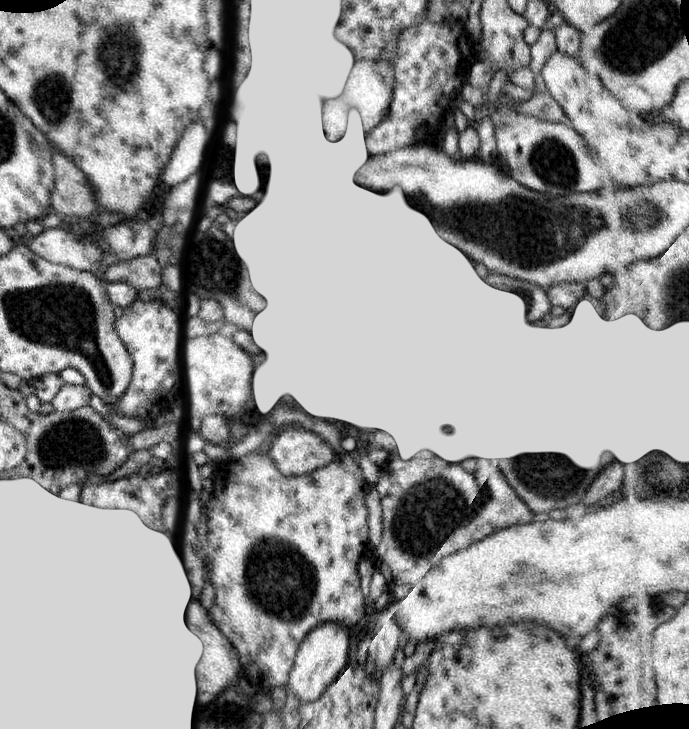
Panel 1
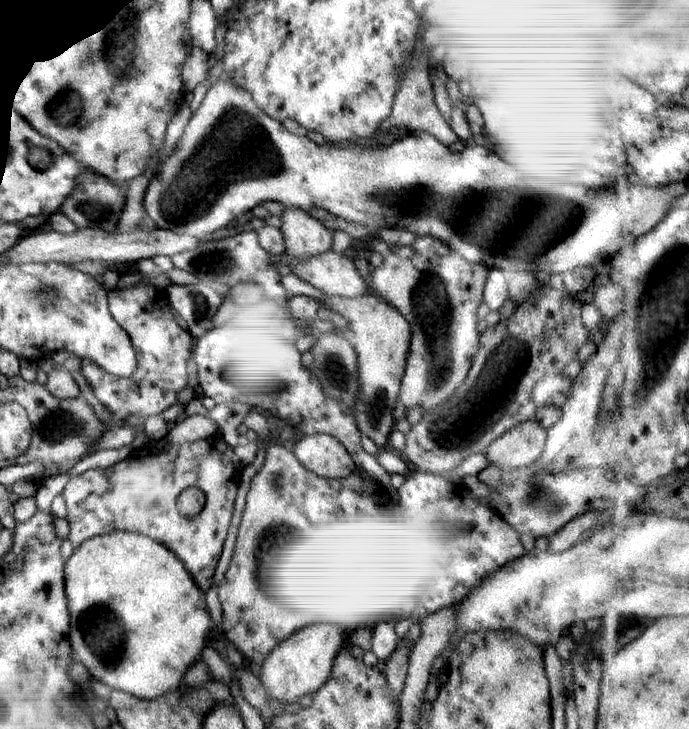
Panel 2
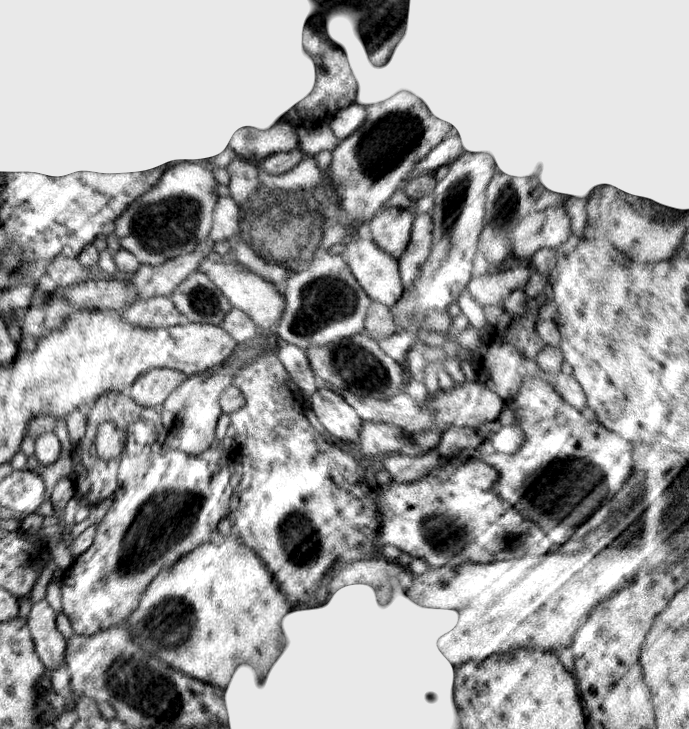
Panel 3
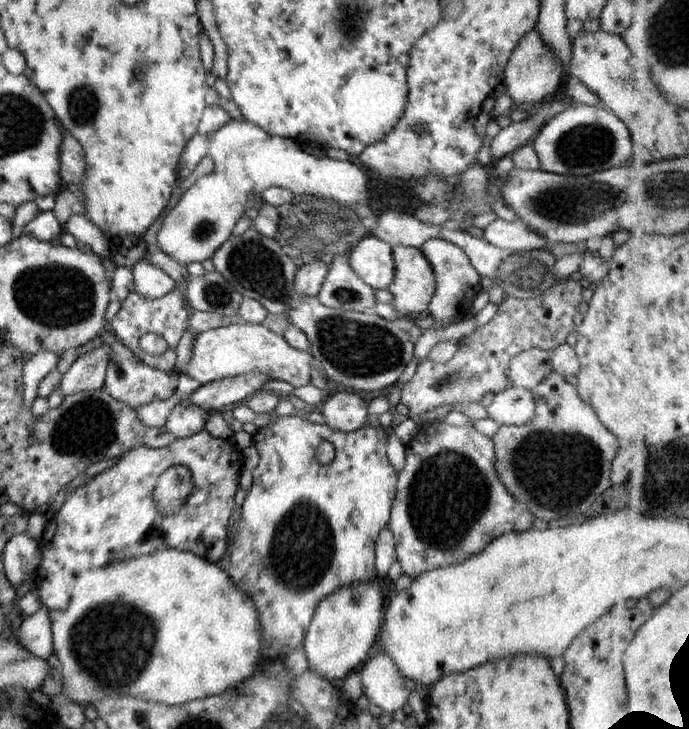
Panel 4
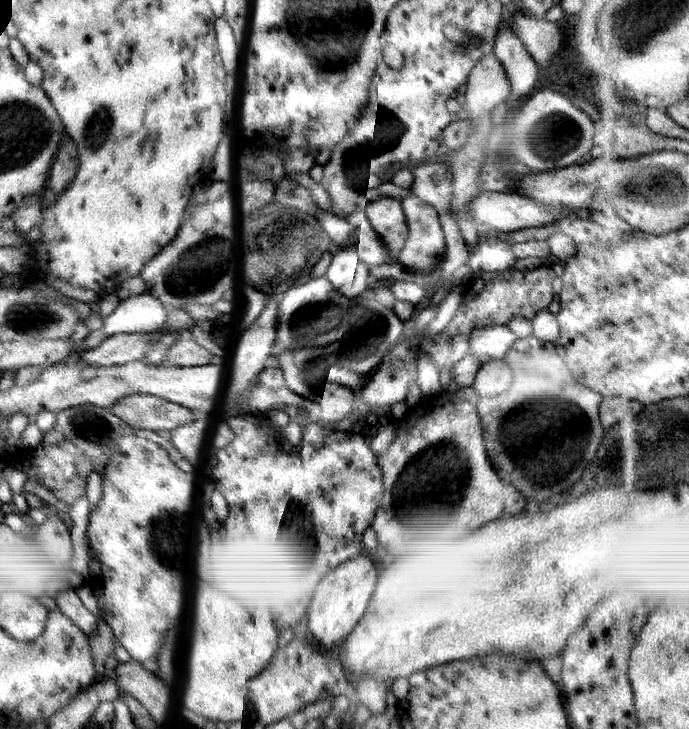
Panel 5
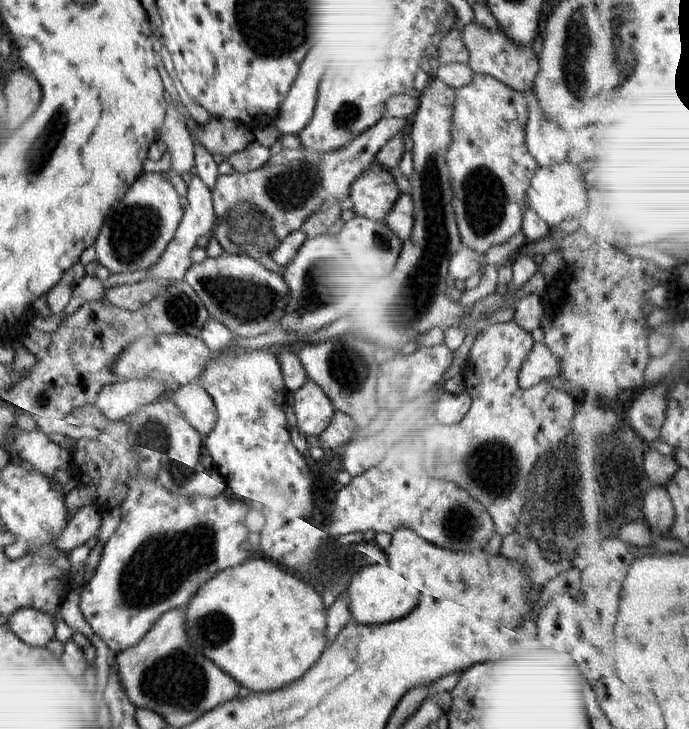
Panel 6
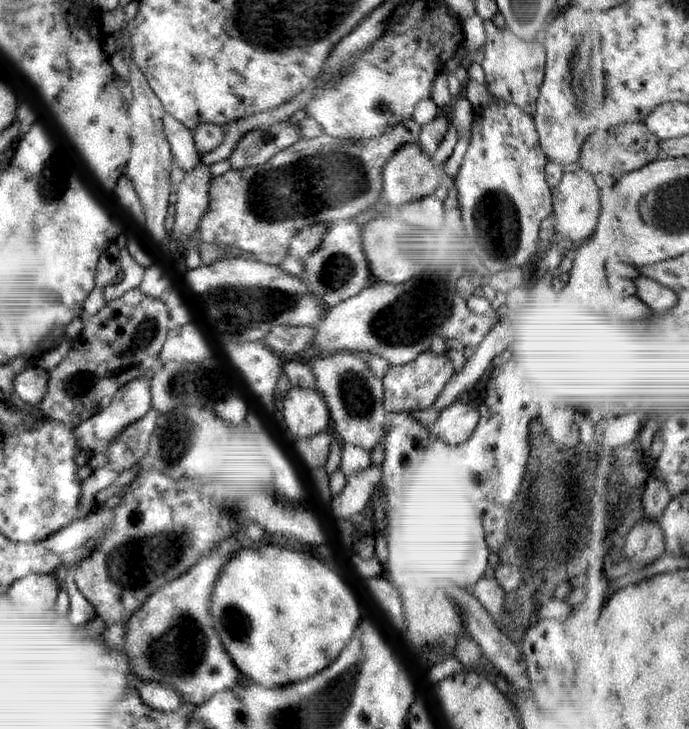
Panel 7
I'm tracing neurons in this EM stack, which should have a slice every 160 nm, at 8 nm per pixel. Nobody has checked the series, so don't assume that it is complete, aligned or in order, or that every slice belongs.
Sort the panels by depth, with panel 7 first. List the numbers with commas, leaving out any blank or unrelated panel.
7, 6, 3, 5, 4, 1, 2

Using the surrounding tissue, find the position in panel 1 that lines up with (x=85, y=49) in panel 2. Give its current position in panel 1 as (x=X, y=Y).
(x=67, y=23)

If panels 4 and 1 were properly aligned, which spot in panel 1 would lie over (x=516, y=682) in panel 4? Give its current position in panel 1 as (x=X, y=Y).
(x=523, y=660)

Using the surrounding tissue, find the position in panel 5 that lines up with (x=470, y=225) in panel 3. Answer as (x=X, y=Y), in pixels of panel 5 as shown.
(x=466, y=199)

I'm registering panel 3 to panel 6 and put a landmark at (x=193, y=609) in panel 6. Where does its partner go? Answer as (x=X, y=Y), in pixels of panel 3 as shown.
(x=167, y=599)

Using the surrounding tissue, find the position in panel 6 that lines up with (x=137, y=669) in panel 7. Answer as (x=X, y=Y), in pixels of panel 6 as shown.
(x=138, y=687)

